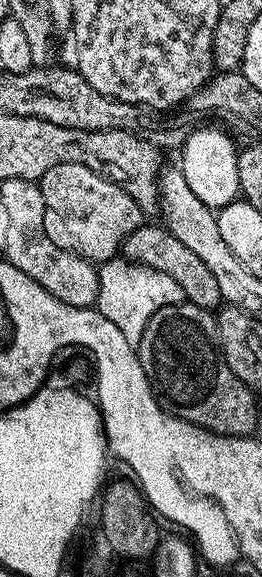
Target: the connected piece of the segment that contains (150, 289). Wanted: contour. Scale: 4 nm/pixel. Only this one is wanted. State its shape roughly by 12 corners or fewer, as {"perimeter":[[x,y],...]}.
{"perimeter":[[115,258],[97,311],[138,345],[156,310],[183,303],[176,278]]}

